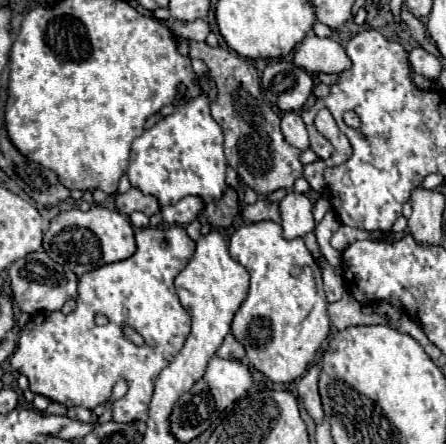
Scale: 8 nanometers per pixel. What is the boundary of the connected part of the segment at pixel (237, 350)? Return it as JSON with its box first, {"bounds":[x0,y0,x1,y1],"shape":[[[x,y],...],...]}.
{"bounds":[217,333,245,359],"shape":[[[229,333],[229,335],[225,337],[225,341],[221,343],[217,355],[219,355],[219,357],[235,357],[235,359],[243,359],[243,357],[245,357],[245,347]]]}

